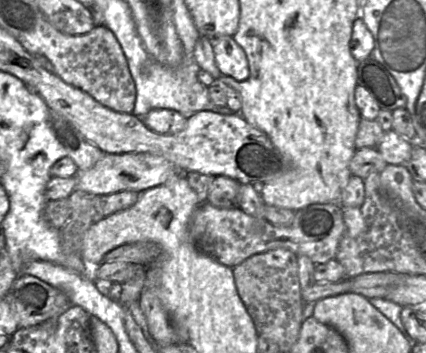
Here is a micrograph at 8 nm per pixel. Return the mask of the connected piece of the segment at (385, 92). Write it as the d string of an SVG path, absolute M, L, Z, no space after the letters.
M372 57L357 63L357 85L366 88L382 110L406 107L406 97L394 77Z

